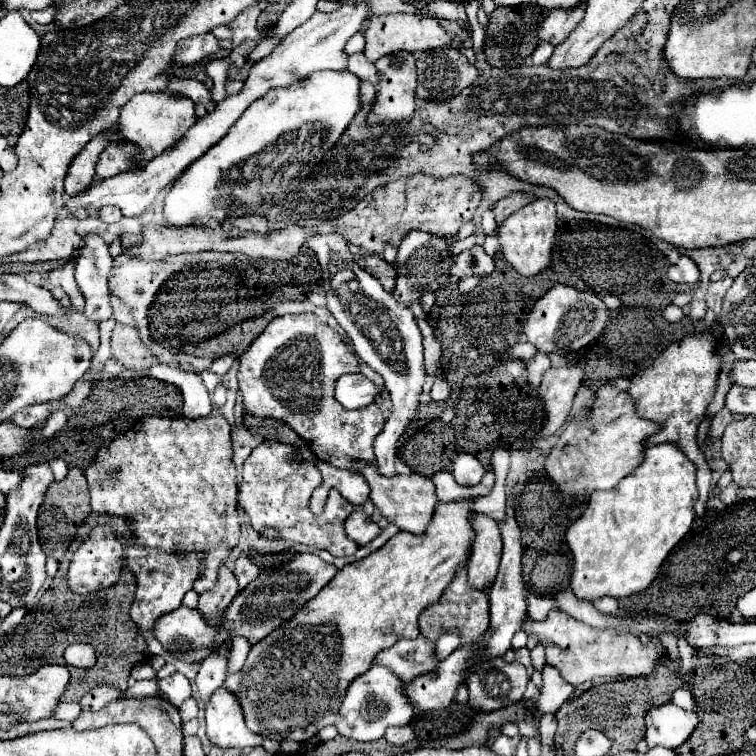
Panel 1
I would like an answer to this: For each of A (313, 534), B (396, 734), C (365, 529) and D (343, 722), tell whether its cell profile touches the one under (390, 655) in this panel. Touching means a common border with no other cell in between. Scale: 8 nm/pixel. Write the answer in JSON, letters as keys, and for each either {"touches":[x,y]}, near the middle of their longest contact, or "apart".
{"A":"apart","B":"apart","C":"apart","D":{"touches":[392,671]}}

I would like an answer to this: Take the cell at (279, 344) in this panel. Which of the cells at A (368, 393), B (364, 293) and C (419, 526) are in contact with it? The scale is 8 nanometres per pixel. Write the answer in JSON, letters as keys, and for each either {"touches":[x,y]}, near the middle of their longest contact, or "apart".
{"A":{"touches":[339,402]},"B":{"touches":[374,438]},"C":{"touches":[363,460]}}

